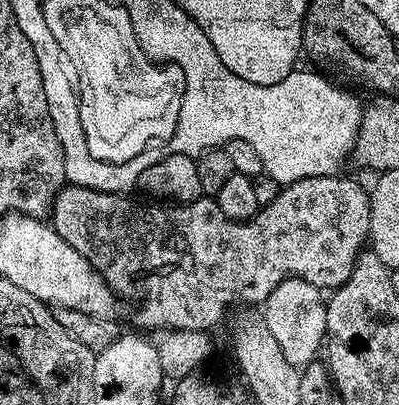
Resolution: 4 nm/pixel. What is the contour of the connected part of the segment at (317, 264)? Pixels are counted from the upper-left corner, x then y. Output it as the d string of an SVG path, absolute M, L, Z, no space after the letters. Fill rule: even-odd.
M320 176L319 178L305 178L296 180L290 186L282 186L279 189L276 200L272 204L261 207L257 214L252 215L246 222L237 222L224 212L220 212L217 201L213 197L203 196L194 202L183 202L181 204L150 204L154 206L141 206L133 202L133 197L121 194L109 194L83 186L63 186L62 191L56 196L54 208L50 211L48 218L52 223L54 231L61 236L68 244L80 252L92 264L92 268L104 281L106 281L114 293L124 303L138 302L134 310L134 322L143 326L146 330L155 332L172 330L194 330L210 332L214 325L226 314L226 309L233 302L246 302L242 304L254 304L250 302L265 303L266 297L270 295L285 278L303 278L308 284L317 286L323 292L333 292L352 276L352 268L356 264L358 255L362 253L368 242L370 233L370 195L365 189L361 190L350 178L343 176Z

